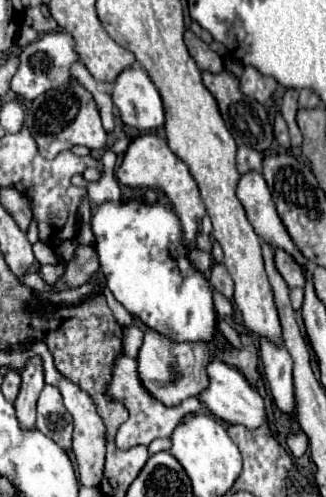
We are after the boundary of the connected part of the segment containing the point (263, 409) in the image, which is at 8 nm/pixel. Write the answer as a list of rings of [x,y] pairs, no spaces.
[[[213,359],[207,367],[207,373],[209,373],[209,387],[207,391],[199,395],[199,399],[209,407],[209,411],[213,411],[215,417],[223,419],[225,423],[245,425],[247,429],[257,429],[269,421],[265,399],[261,397],[261,393],[255,387],[249,385],[249,381],[241,375],[241,371],[229,367],[227,363],[219,359]]]

